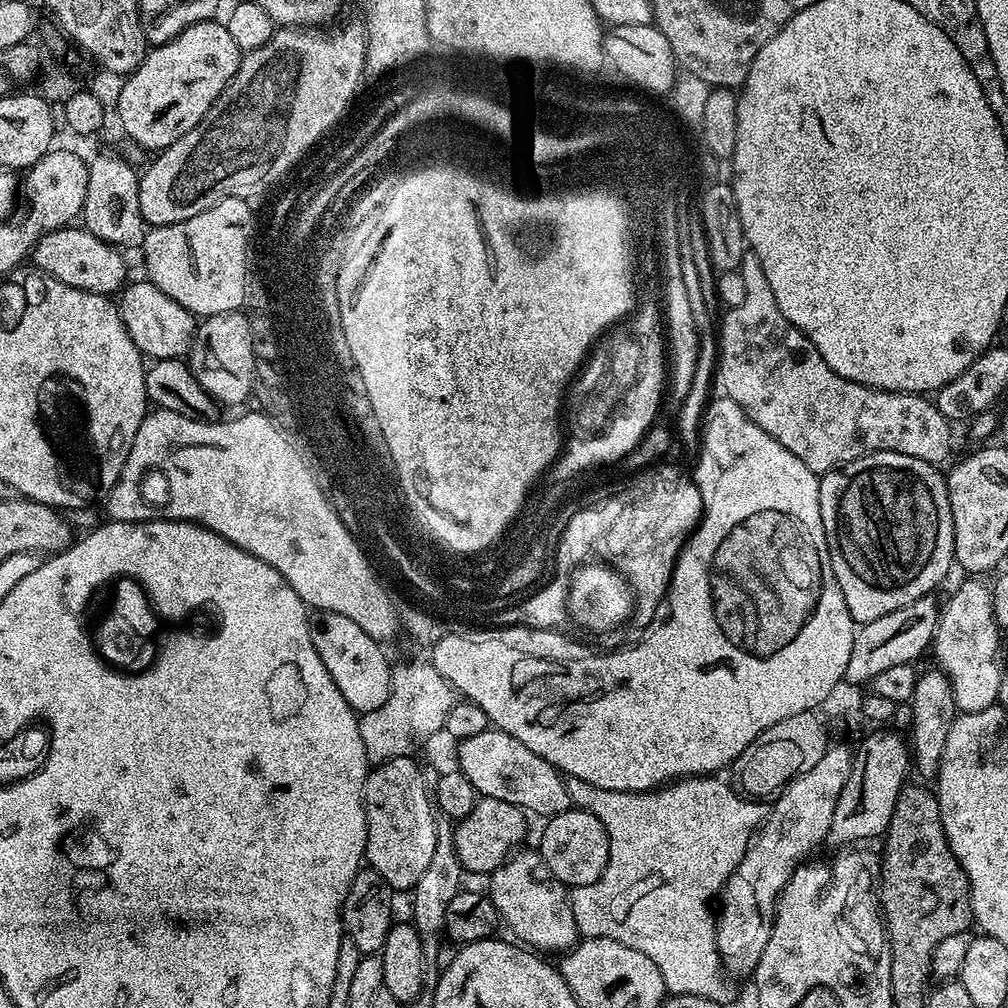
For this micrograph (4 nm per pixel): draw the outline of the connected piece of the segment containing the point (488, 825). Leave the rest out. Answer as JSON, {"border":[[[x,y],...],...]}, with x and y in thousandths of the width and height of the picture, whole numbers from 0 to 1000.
{"border":[[[476,790],[470,804],[466,804],[466,808],[462,808],[462,812],[454,814],[448,827],[457,862],[461,866],[487,867],[499,859],[500,854],[509,848],[510,843],[519,838],[516,836],[519,835],[520,824],[524,821],[520,813],[522,813],[522,807],[513,798],[498,796],[498,792]]]}

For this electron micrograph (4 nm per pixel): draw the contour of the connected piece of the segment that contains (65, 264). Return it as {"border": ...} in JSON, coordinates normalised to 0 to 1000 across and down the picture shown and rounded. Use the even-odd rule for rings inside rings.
{"border":[[[64,224],[41,234],[32,248],[30,258],[36,261],[33,263],[39,269],[54,275],[58,280],[65,280],[65,284],[112,292],[115,289],[118,291],[128,277],[127,262],[122,252],[118,245],[94,235],[82,224]]]}

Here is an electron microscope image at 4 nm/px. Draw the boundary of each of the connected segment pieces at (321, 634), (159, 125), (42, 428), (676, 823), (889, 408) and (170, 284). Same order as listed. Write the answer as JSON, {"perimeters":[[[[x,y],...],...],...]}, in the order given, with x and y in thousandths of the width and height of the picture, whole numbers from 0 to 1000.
{"perimeters":[[[[311,606],[306,612],[308,621],[308,637],[312,637],[312,645],[315,645],[315,653],[319,653],[319,661],[331,673],[331,681],[339,685],[339,692],[354,708],[372,704],[383,696],[387,688],[390,660],[380,647],[378,636],[367,633],[355,617],[343,613],[343,609],[334,607]]],[[[217,19],[201,20],[189,24],[181,34],[174,36],[169,42],[154,45],[147,55],[131,71],[127,72],[119,92],[115,95],[115,115],[123,126],[123,131],[135,143],[150,149],[167,147],[174,139],[181,137],[208,109],[208,105],[220,93],[220,89],[232,77],[238,64],[240,55],[236,42],[228,34],[225,23]]],[[[48,369],[47,375],[41,375],[36,385],[36,398],[39,401],[39,413],[36,426],[40,428],[40,437],[48,440],[48,448],[52,448],[52,456],[56,456],[56,475],[63,484],[71,484],[71,488],[79,488],[75,496],[79,496],[79,506],[88,503],[91,498],[104,495],[111,481],[103,476],[103,456],[99,456],[99,448],[94,438],[89,438],[89,410],[87,410],[87,393],[82,393],[81,383],[73,379],[63,369]]],[[[710,768],[684,770],[646,786],[600,784],[568,770],[563,771],[560,779],[568,801],[593,811],[605,831],[605,851],[597,871],[585,875],[585,879],[566,882],[572,926],[579,931],[609,931],[617,938],[641,946],[653,958],[664,985],[700,990],[718,998],[726,988],[726,980],[718,976],[720,965],[710,941],[707,894],[713,890],[724,867],[728,867],[732,855],[736,855],[747,827],[758,816],[760,802],[753,793],[735,788],[721,773],[714,772]]],[[[745,248],[739,249],[732,268],[740,283],[740,296],[736,304],[721,307],[717,311],[718,318],[712,321],[712,381],[718,384],[717,392],[727,397],[743,417],[764,431],[766,437],[780,442],[783,452],[792,454],[811,470],[833,464],[864,448],[890,448],[920,460],[936,461],[936,456],[944,448],[945,422],[920,392],[880,389],[835,375],[835,371],[819,363],[808,339],[772,308],[768,288],[764,288],[764,280],[760,280],[760,268],[756,268],[756,260],[752,260]]],[[[229,194],[192,212],[192,216],[148,225],[141,241],[146,277],[195,315],[241,307],[248,257],[242,253],[246,210],[234,194]]]]}

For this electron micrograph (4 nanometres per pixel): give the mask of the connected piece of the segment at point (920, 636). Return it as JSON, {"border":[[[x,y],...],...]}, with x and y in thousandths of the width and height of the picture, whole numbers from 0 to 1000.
{"border":[[[922,589],[903,597],[903,601],[895,601],[891,605],[883,605],[883,609],[875,609],[875,613],[867,613],[867,617],[859,617],[849,624],[847,642],[843,645],[842,656],[837,670],[838,678],[863,679],[867,672],[875,669],[881,662],[906,658],[911,651],[929,634],[929,622],[933,616],[934,600],[929,599],[930,592]]]}

